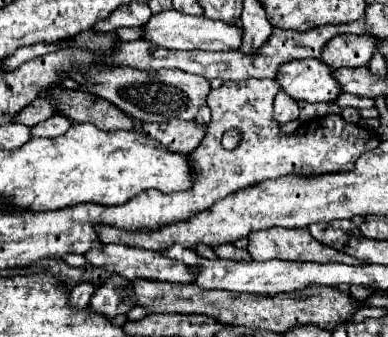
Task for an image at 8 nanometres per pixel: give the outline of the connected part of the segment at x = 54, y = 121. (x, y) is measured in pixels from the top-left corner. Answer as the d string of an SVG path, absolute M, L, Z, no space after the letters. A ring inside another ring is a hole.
M54 114L54 116L50 116L48 120L32 126L32 136L36 136L36 138L40 138L40 136L42 136L42 138L54 138L54 136L64 134L70 124L72 124L72 122L70 122L68 118L64 118L64 116L60 116L60 114Z

